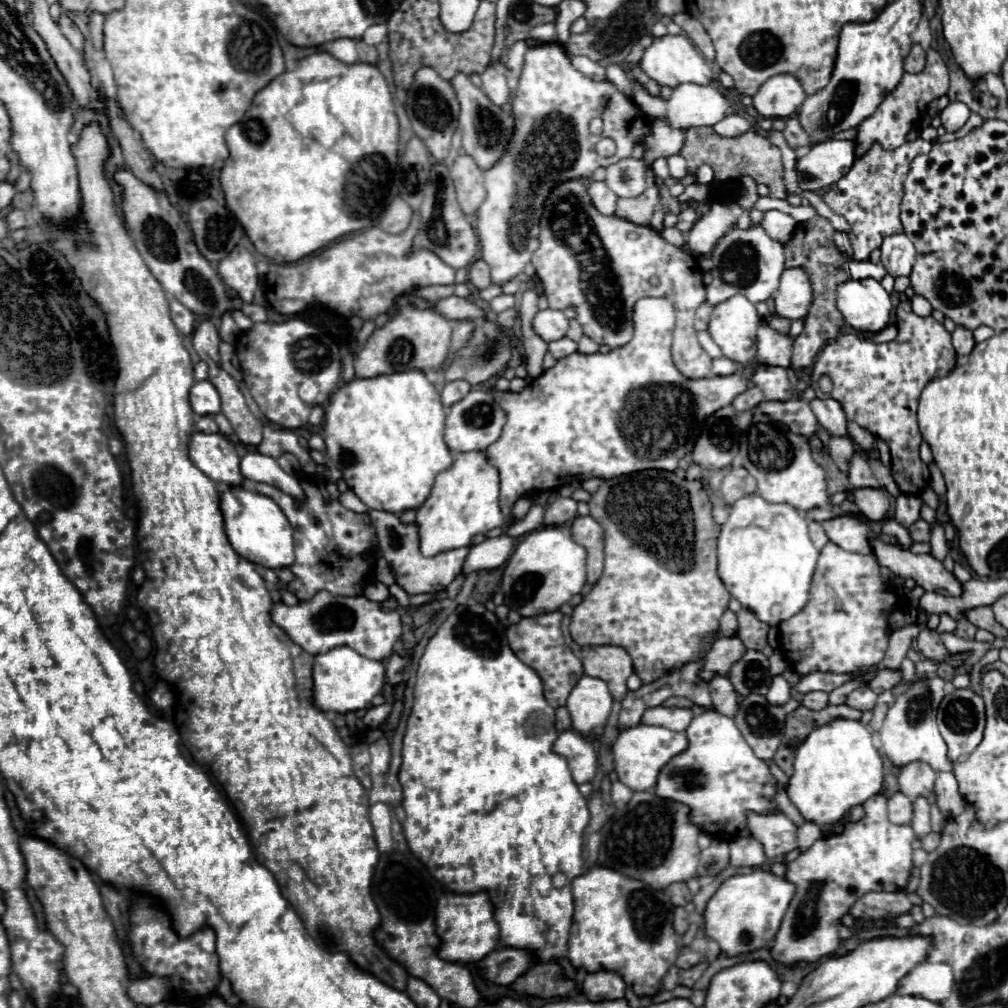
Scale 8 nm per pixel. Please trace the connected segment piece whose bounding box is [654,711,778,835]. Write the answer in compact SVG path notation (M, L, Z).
M702 711L686 729L688 749L678 753L660 769L654 793L664 799L688 805L692 825L706 833L706 823L734 827L736 835L746 835L746 811L776 813L776 779L766 761L758 759L744 741L732 717L718 711Z

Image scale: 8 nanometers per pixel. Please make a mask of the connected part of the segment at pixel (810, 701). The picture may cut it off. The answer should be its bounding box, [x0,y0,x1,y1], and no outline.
[802,691,828,711]

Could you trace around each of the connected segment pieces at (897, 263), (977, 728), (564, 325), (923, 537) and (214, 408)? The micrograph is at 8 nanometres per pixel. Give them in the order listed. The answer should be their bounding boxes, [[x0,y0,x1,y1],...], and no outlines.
[[880,233,916,277],[938,689,984,759],[534,309,568,343],[910,521,930,541],[190,381,220,415]]

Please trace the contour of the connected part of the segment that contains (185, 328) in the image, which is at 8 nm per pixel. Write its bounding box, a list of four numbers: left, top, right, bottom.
[172,301,196,335]

